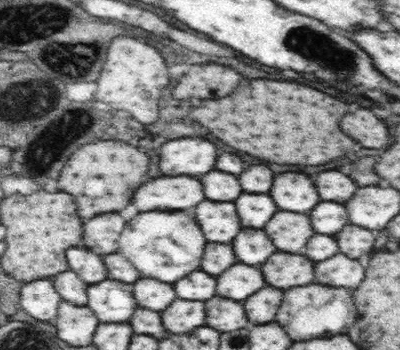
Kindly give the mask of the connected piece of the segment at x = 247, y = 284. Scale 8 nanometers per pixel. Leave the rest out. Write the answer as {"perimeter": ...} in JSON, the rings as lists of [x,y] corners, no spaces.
{"perimeter":[[[241,262],[229,267],[227,271],[221,272],[216,281],[216,295],[237,302],[249,299],[259,289],[267,287],[265,277],[263,277],[259,267],[249,267],[249,265],[243,265]]]}

